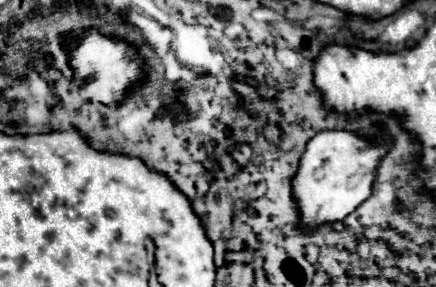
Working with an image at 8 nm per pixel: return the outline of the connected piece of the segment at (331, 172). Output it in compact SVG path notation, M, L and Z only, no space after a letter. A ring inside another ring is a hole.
M320 132L308 144L300 158L298 172L292 178L292 198L300 212L300 228L314 232L322 224L344 220L354 212L370 194L376 168L382 156L388 152L390 140L380 132L374 140L360 138L352 132Z

